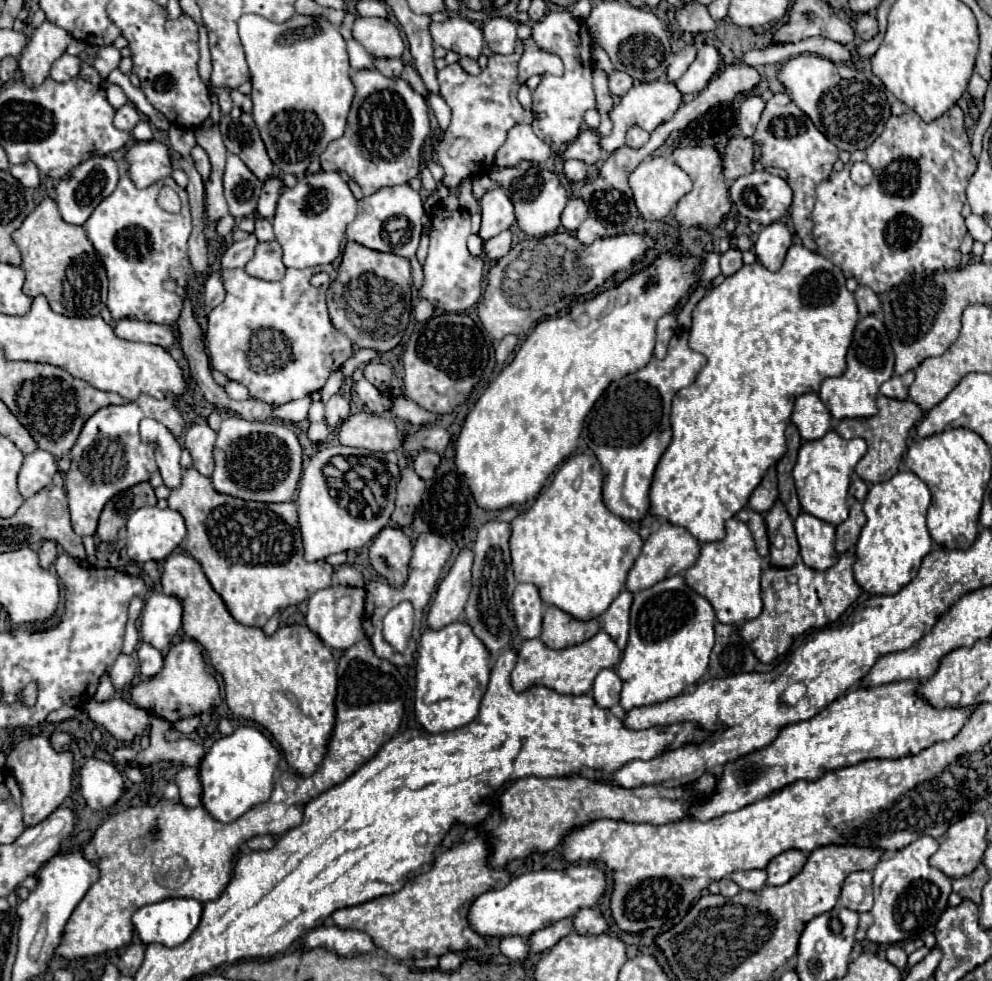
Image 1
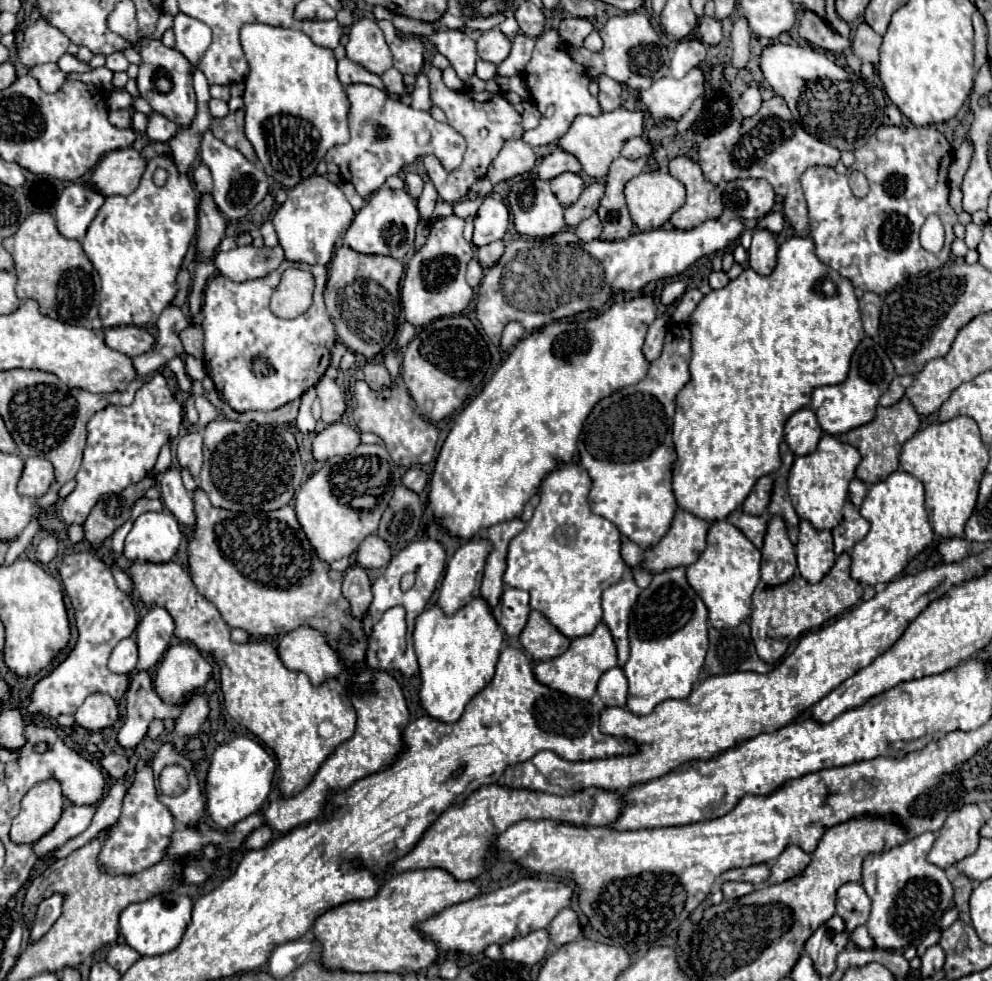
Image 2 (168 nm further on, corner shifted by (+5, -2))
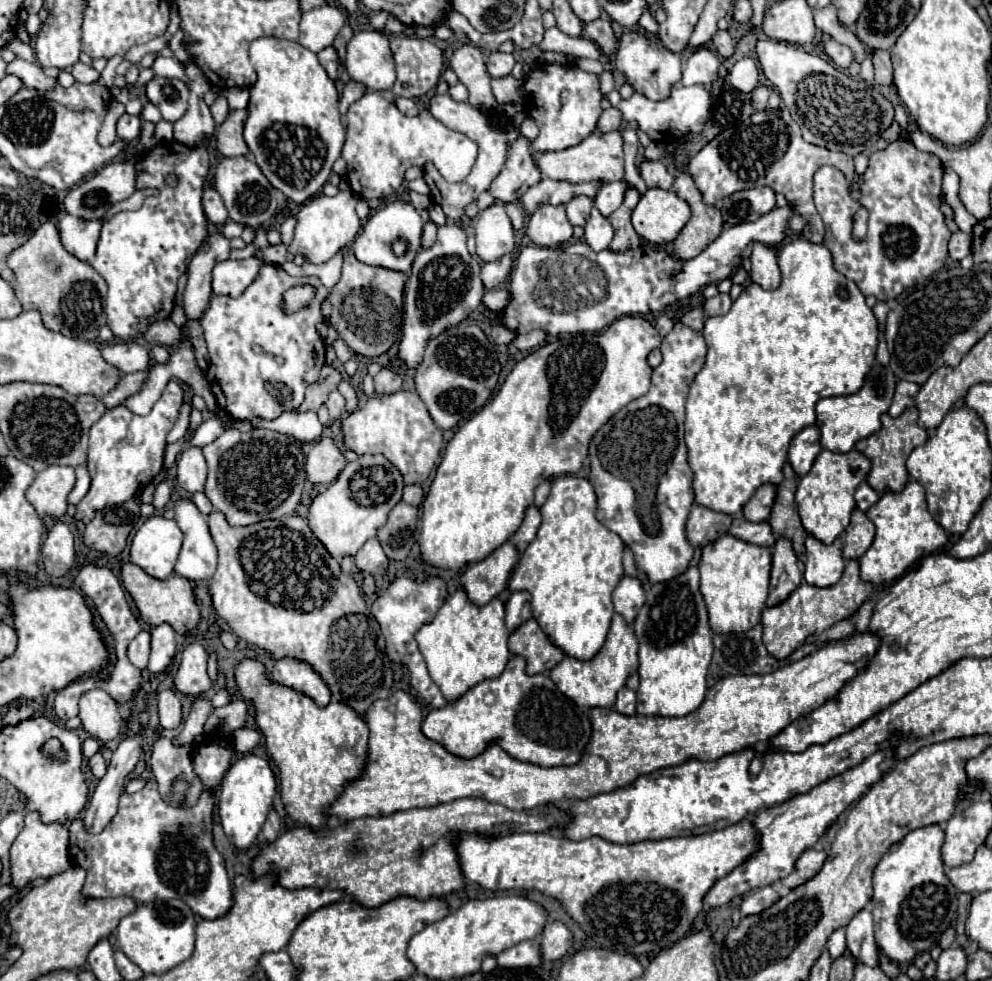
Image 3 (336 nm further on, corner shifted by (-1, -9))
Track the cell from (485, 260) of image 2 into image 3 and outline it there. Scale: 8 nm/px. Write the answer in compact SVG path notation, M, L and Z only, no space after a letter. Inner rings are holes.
M508 254L494 262L484 262L482 264L482 282L484 282L486 290L500 286L508 278L510 270L512 270L512 256L508 256Z

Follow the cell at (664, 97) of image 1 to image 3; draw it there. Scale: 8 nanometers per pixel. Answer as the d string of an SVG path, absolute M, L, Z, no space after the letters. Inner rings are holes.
M622 128L600 132L594 130L590 136L586 136L578 146L556 150L556 152L544 152L538 156L538 168L544 176L552 180L568 180L568 182L614 182L624 178L624 140L622 140Z

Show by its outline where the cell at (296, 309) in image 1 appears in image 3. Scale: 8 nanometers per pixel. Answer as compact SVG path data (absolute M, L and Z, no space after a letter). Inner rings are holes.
M264 264L258 278L238 298L212 296L210 306L200 318L204 338L210 352L206 380L218 404L236 420L262 416L278 418L286 410L302 404L306 386L316 382L326 364L326 348L316 326L324 322L322 302L328 298L328 288L316 276L294 278L282 266ZM294 284L312 284L320 294L306 310L284 314L280 308L282 292Z

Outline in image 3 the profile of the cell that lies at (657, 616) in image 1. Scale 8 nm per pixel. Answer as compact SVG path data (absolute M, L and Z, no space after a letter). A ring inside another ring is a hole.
M688 568L678 578L654 584L634 620L634 634L640 646L636 712L642 716L686 716L704 700L706 674L712 660L712 630L698 580L698 570Z

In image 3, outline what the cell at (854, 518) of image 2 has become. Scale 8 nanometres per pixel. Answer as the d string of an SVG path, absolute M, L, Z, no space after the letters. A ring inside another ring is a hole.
M856 508L852 512L852 520L850 520L848 528L840 534L840 540L844 544L844 548L842 548L844 560L856 560L870 548L870 544L874 540L874 524L866 518L866 514L862 510Z

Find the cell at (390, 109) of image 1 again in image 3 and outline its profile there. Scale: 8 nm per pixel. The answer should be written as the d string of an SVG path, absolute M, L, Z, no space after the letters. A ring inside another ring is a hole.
M366 92L346 112L346 144L342 150L342 158L346 160L346 166L348 166L346 168L346 182L356 196L366 198L366 200L392 196L400 188L400 184L404 182L406 170L412 166L424 168L426 162L432 162L448 182L462 182L466 178L466 174L470 174L470 168L476 162L476 152L478 152L476 142L472 142L468 136L464 136L460 132L446 128L428 110L410 118L410 116L402 114L394 106L394 102L386 100L380 92Z

